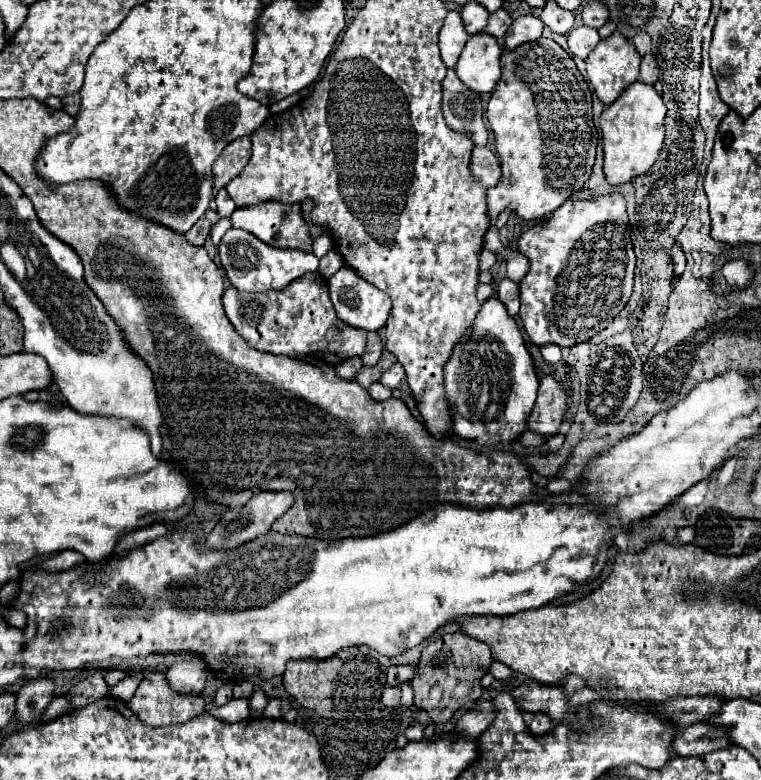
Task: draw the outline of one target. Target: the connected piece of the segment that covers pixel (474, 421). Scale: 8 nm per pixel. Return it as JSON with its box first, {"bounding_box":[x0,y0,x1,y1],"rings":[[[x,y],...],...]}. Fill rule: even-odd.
{"bounding_box":[445,297,539,445],"rings":[[[491,297],[481,305],[473,327],[445,365],[445,395],[451,401],[455,435],[459,439],[477,441],[479,445],[511,443],[519,439],[527,429],[537,387],[539,379],[519,325],[509,317],[505,305]]]}

